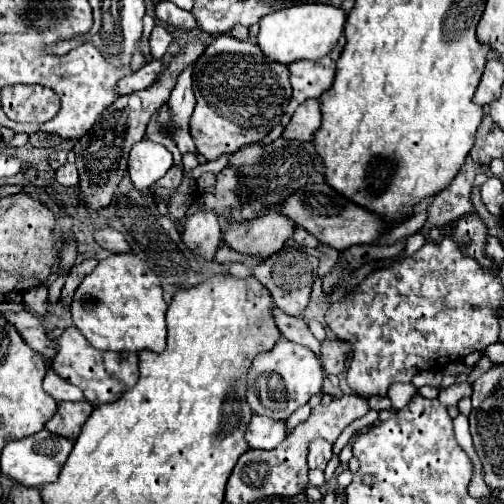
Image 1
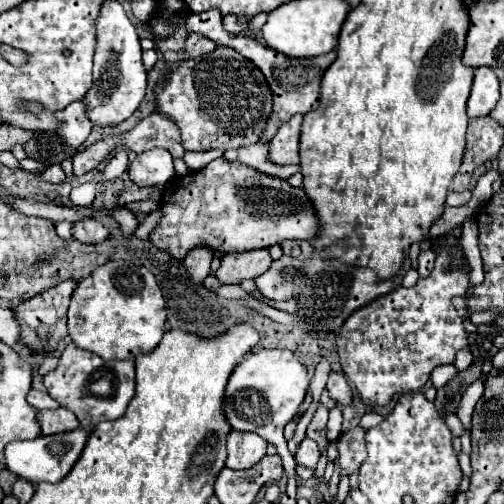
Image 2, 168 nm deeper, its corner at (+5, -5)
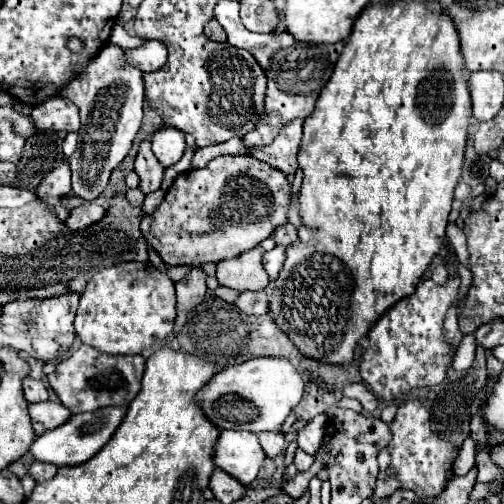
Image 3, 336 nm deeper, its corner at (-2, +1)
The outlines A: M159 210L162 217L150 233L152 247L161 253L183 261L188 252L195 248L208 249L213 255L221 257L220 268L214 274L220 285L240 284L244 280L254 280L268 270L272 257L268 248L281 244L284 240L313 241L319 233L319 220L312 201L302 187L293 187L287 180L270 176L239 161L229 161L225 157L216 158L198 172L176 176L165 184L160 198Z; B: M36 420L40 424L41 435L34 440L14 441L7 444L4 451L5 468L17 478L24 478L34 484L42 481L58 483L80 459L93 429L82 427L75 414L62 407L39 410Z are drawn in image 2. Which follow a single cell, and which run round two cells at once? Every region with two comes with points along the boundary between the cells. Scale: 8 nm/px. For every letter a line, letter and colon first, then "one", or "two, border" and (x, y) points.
A: two, border (267, 249), (265, 247), (249, 249), (224, 254), (221, 257)
B: two, border (80, 426), (63, 432), (41, 435)

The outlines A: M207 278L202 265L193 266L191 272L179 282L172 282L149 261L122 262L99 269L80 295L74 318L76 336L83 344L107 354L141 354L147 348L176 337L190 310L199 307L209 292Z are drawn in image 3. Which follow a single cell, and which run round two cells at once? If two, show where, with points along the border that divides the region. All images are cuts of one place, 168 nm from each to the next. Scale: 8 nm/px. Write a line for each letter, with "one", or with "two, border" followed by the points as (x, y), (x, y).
A: two, border (174, 282), (176, 315), (170, 336)

